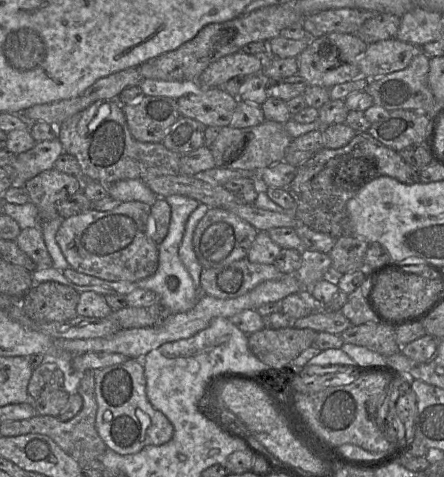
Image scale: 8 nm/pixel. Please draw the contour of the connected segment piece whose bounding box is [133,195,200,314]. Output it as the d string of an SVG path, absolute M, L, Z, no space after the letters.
M170 195L165 200L170 205L171 219L167 235L158 244L158 268L152 276L133 281L133 283L138 283L138 286L141 286L140 289L154 292L157 295L158 302L168 309L170 313L175 314L192 309L200 297L200 290L194 285L178 254L187 219L197 208L199 202L182 195Z

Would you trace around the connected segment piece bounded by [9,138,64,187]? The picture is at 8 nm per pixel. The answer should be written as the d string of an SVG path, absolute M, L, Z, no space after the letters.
M57 139L37 142L26 152L16 155L14 174L10 177L11 187L24 187L25 183L39 173L53 169L57 158L64 153Z

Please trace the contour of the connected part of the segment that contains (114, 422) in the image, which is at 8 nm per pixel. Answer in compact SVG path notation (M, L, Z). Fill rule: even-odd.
M127 359L124 363L94 372L97 402L95 428L108 449L120 455L129 455L145 446L158 446L171 440L173 425L147 398L142 360Z

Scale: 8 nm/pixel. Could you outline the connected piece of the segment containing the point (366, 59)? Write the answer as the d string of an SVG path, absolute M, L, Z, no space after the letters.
M397 38L368 44L359 59L361 76L370 79L403 70L420 51L419 46Z

